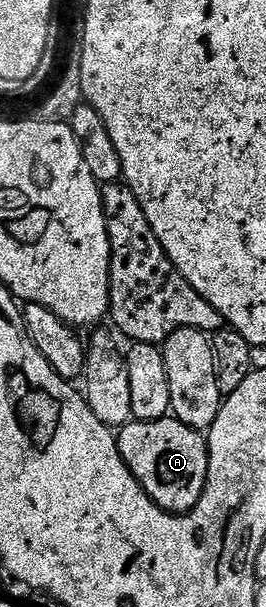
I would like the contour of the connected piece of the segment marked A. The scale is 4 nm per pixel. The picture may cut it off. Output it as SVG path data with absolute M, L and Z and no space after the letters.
M174 417L136 419L118 428L117 438L127 468L156 505L172 513L186 513L195 508L203 496L211 460L206 438L200 432Z

